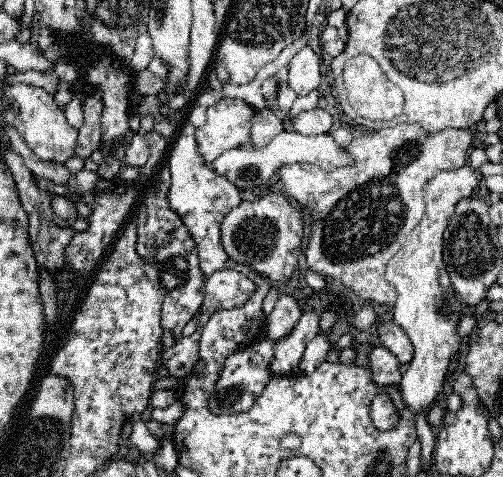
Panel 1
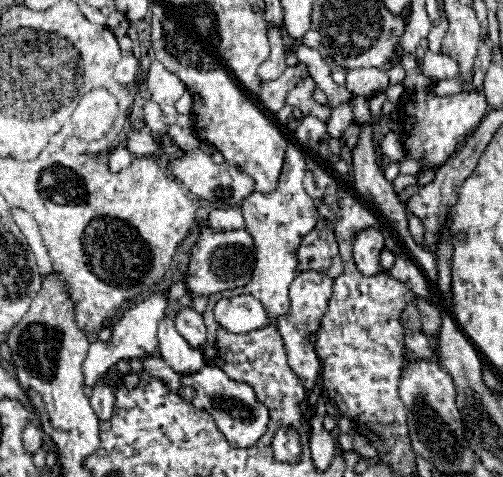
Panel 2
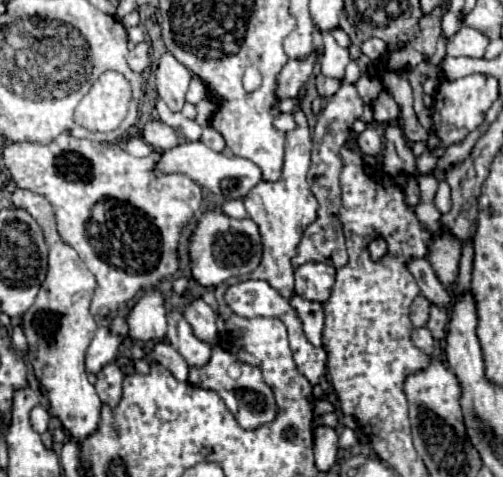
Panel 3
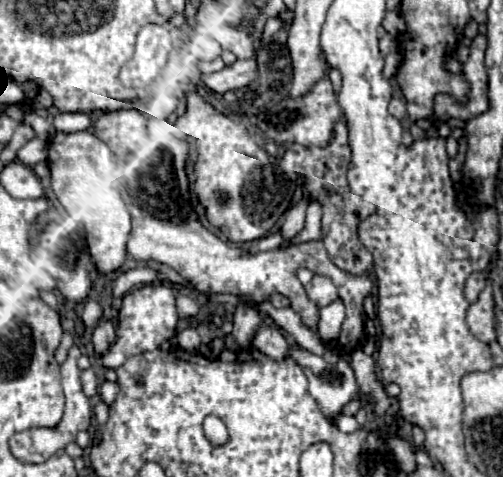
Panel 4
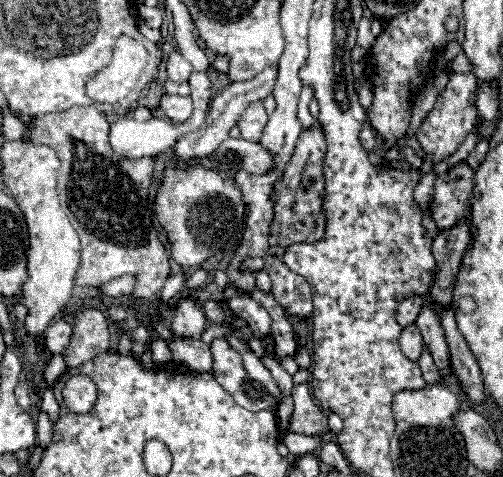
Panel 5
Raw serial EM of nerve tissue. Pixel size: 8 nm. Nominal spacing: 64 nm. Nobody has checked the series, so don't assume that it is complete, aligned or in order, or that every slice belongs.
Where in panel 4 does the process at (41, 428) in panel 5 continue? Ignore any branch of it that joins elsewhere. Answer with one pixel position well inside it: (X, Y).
(109, 390)

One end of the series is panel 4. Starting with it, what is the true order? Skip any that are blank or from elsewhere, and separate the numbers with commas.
4, 5, 1, 3, 2

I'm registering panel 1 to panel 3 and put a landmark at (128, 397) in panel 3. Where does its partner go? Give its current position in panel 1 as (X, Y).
(364, 384)

